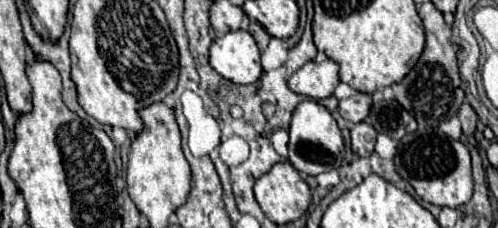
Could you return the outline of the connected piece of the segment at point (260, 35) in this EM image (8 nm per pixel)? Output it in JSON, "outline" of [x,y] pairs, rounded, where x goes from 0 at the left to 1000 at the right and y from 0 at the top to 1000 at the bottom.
{"outline":[[[512,92],[500,101],[496,136],[512,162],[512,180],[516,180],[516,197],[520,197],[520,224],[532,224],[532,206],[536,206],[536,189],[540,189],[540,171],[544,171],[540,145],[536,145],[520,101],[512,101]]]}

